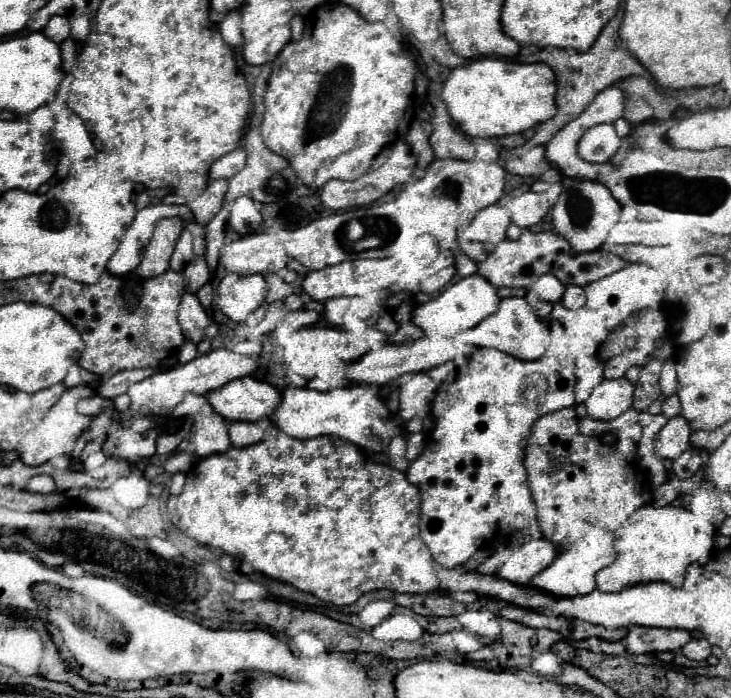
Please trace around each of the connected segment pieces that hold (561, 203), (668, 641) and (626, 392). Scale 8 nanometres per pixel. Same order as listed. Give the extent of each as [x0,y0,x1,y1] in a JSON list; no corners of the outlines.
[[552,178,620,254],[626,626,690,654],[584,378,634,420]]

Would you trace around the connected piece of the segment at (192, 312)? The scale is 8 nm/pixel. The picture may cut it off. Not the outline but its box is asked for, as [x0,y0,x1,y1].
[180,292,211,344]

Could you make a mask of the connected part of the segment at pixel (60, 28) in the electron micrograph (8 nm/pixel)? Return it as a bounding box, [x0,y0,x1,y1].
[44,16,70,44]

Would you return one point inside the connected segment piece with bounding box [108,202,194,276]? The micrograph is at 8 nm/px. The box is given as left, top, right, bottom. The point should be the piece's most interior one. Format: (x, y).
(127, 257)

